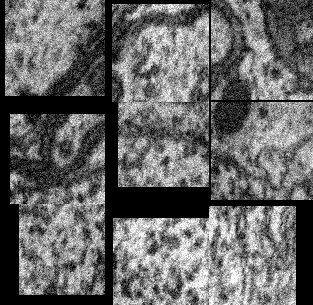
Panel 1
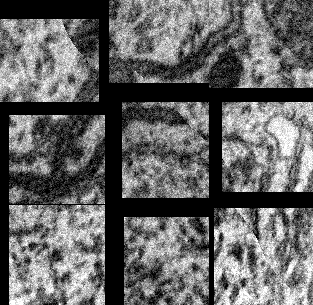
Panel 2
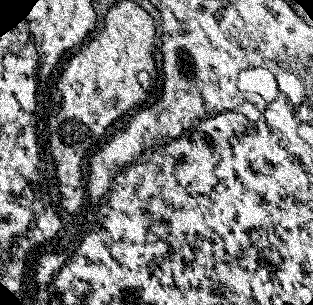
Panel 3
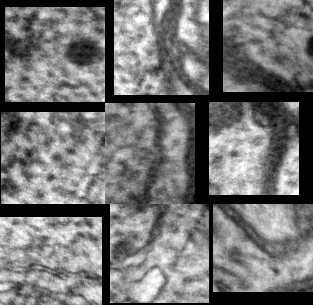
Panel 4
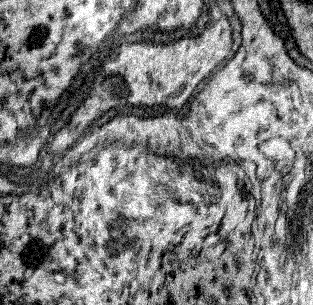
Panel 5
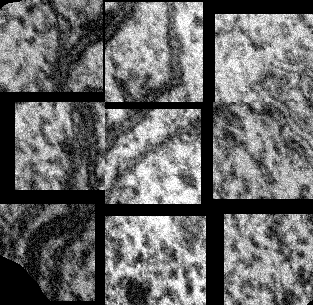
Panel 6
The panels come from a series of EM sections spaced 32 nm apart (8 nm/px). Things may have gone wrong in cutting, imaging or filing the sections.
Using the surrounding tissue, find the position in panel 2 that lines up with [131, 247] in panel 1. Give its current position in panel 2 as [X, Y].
[158, 251]

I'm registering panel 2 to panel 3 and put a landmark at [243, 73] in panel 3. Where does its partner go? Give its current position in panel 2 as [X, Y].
[281, 117]

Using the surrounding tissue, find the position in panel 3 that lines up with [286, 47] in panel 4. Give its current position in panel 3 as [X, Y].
[8, 147]

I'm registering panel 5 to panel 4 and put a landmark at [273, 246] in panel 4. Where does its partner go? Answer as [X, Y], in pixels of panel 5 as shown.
[233, 42]

